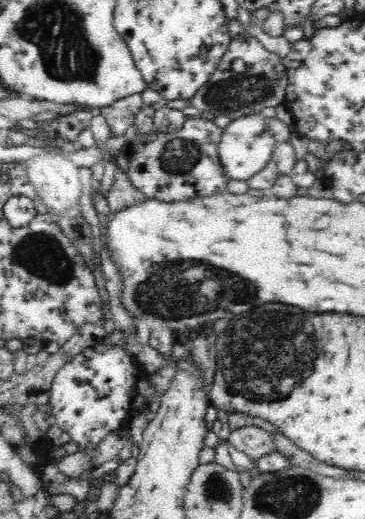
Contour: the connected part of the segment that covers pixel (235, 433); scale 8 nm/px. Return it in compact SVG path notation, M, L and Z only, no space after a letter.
M248 421L246 425L232 429L226 439L233 450L246 453L252 461L276 451L268 430L255 421Z

